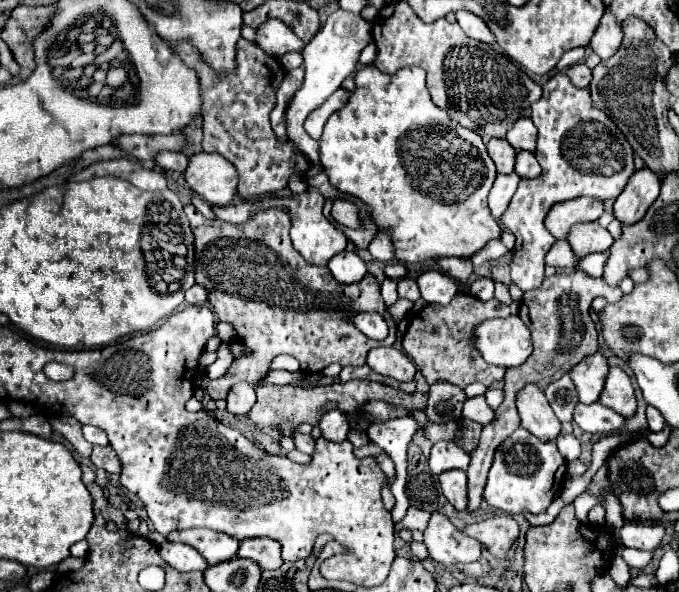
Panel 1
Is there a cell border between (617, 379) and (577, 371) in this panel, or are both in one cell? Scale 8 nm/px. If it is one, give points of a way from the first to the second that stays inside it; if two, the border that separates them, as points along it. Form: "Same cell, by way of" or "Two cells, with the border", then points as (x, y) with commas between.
Two cells, with the border (599, 402), (600, 396), (602, 395), (606, 383), (606, 378), (609, 374), (609, 367)

